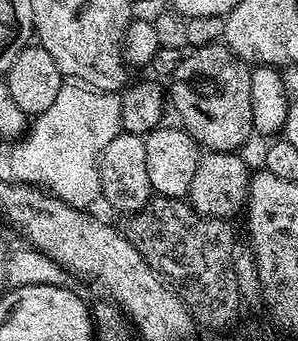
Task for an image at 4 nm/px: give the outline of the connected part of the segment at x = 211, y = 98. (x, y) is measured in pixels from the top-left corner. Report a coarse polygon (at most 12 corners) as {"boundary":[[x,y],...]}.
{"boundary":[[222,42],[169,80],[178,122],[207,151],[253,135],[250,70]]}

